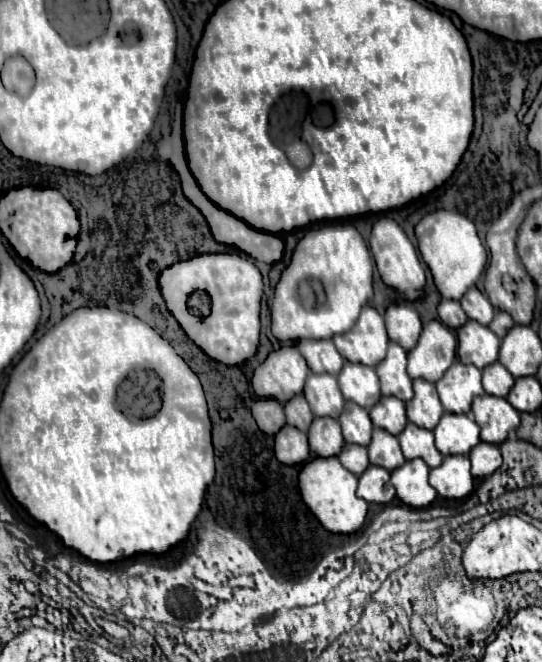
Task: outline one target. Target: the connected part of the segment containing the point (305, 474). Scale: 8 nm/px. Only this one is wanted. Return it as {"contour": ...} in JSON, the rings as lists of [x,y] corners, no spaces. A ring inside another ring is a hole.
{"contour":[[[315,457],[299,471],[299,491],[305,505],[315,513],[319,523],[331,533],[355,533],[367,517],[367,501],[355,495],[357,477],[347,471],[337,457]]]}

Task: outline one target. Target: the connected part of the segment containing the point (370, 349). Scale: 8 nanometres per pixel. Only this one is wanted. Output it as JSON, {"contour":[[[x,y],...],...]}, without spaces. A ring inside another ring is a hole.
{"contour":[[[369,305],[363,307],[355,327],[339,337],[333,337],[335,347],[347,361],[359,361],[363,365],[377,365],[387,353],[387,331],[383,317]]]}

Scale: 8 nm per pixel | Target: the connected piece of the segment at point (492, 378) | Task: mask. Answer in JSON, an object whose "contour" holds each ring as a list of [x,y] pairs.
{"contour":[[[499,361],[483,367],[481,373],[483,373],[483,389],[495,397],[507,397],[507,393],[515,383],[513,375]]]}

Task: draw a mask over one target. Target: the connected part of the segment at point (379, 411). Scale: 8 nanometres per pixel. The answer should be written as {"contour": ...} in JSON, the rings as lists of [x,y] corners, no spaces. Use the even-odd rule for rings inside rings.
{"contour":[[[383,397],[379,405],[373,405],[369,409],[369,417],[375,427],[381,427],[391,435],[399,435],[407,425],[405,403],[399,401],[397,397]]]}

